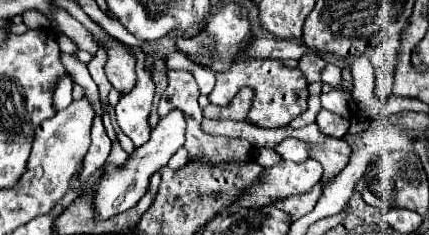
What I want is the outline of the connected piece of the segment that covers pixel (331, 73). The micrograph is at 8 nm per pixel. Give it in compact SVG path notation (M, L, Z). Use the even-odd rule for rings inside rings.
M327 63L325 69L323 69L323 73L321 73L321 81L329 83L333 87L339 85L341 83L341 69L337 65L333 65L333 63Z

